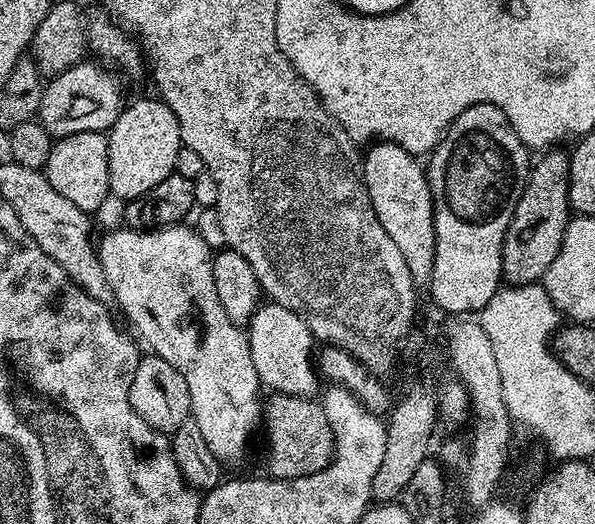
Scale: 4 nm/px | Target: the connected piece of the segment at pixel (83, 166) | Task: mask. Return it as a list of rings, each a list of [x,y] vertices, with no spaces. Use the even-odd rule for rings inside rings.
[[[81,132],[59,136],[48,154],[45,174],[52,190],[68,198],[81,212],[94,214],[110,196],[108,178],[108,136],[106,132]]]

